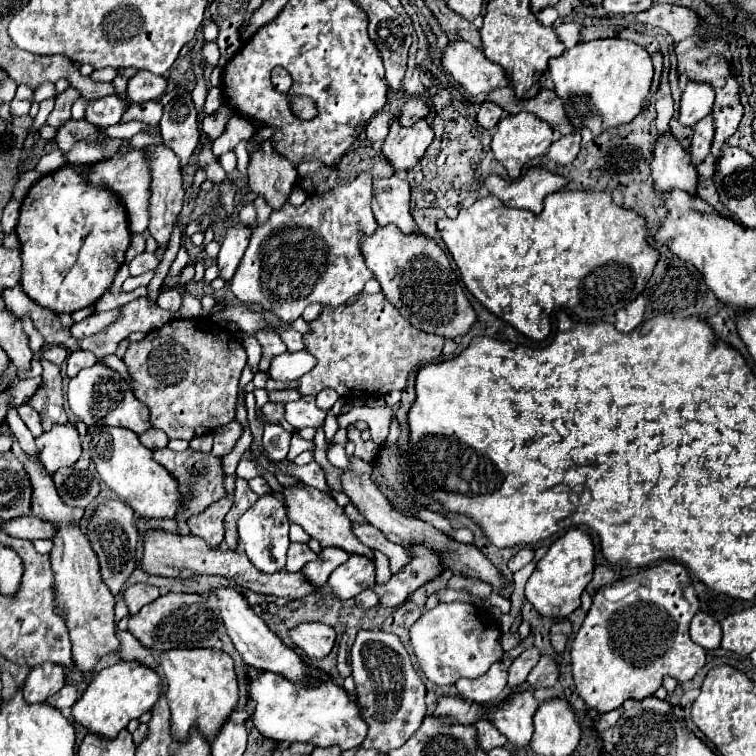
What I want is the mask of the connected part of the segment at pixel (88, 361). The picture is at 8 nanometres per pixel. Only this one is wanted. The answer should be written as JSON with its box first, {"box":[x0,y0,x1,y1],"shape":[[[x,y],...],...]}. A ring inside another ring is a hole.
{"box":[67,351,97,377],"shape":[[[73,351],[69,357],[67,357],[67,375],[69,377],[75,377],[81,369],[85,367],[93,367],[97,361],[97,357],[91,353],[91,351]]]}

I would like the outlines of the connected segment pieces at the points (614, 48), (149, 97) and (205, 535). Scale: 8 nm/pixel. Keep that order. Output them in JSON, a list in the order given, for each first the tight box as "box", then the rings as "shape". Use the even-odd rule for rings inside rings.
[{"box":[549,39,653,137],"shape":[[[597,39],[579,43],[561,57],[551,59],[549,75],[571,125],[577,125],[577,131],[591,131],[597,137],[603,131],[631,123],[641,113],[651,87],[653,65],[649,53],[633,41]]]},{"box":[127,69,167,101],"shape":[[[139,69],[129,81],[127,81],[127,99],[129,101],[153,101],[159,99],[165,93],[167,81],[161,75],[149,73],[145,69]]]},{"box":[187,475,235,549],"shape":[[[223,475],[223,485],[227,495],[219,501],[215,501],[213,505],[209,505],[207,509],[203,509],[203,513],[191,515],[187,519],[189,531],[191,535],[197,535],[201,539],[207,541],[207,545],[211,549],[217,549],[225,537],[225,527],[223,527],[223,519],[227,515],[227,511],[233,505],[233,495],[235,495],[235,475]]]}]

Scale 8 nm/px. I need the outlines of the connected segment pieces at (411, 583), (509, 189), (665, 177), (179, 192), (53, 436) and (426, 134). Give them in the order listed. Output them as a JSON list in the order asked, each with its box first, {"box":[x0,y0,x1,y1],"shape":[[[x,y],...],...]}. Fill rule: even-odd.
[{"box":[373,547,443,607],"shape":[[[413,547],[409,549],[409,555],[413,557],[411,563],[393,575],[389,583],[373,587],[373,591],[379,595],[379,607],[399,607],[417,587],[443,571],[441,563],[437,561],[437,553],[427,547]]]},{"box":[483,169,567,213],"shape":[[[529,169],[525,179],[517,179],[517,181],[503,181],[497,175],[489,175],[483,185],[485,189],[499,197],[503,201],[503,205],[507,207],[517,207],[517,209],[529,209],[533,213],[541,213],[541,203],[549,193],[559,191],[561,187],[565,187],[567,179],[543,171],[543,169]]]},{"box":[651,135,697,195],"shape":[[[673,135],[655,141],[651,177],[659,193],[683,189],[689,195],[697,195],[697,169],[691,165],[689,153]]]},{"box":[147,145,183,249],"shape":[[[159,145],[159,147],[147,147],[147,153],[149,157],[153,159],[153,167],[151,167],[151,173],[153,173],[153,183],[151,183],[151,221],[149,221],[149,233],[151,237],[159,243],[161,249],[167,249],[169,245],[169,235],[171,235],[171,227],[181,211],[181,205],[183,205],[183,185],[181,185],[181,169],[179,169],[179,161],[177,161],[177,155],[165,147],[165,145]]]},{"box":[35,423,81,475],"shape":[[[69,423],[55,425],[51,431],[41,433],[35,441],[39,449],[39,459],[49,475],[61,467],[71,467],[81,455],[79,433]]]},{"box":[381,119,433,173],"shape":[[[395,119],[381,147],[381,153],[385,155],[395,173],[411,171],[421,161],[431,141],[433,129],[427,125],[425,119],[417,121],[413,127],[401,127],[399,121]]]}]

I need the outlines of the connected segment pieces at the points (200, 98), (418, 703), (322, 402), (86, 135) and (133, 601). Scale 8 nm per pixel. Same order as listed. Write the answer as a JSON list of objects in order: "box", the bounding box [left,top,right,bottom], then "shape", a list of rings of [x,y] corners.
[{"box":[192,65,207,124],"shape":[[[201,65],[193,66],[195,74],[195,87],[192,92],[192,99],[195,104],[195,108],[198,112],[198,123],[201,124],[205,115],[202,114],[207,94],[206,81],[203,77],[203,69]]]},{"box":[351,629,427,753],"shape":[[[361,629],[351,649],[351,667],[357,685],[357,701],[363,707],[363,717],[369,725],[369,733],[361,747],[377,749],[379,753],[389,753],[401,747],[419,729],[427,715],[425,685],[413,669],[403,643],[393,633]]]},{"box":[317,389,339,411],"shape":[[[323,389],[321,393],[317,393],[317,407],[323,411],[329,411],[337,401],[339,401],[339,393],[333,389]]]},{"box":[55,119,101,151],"shape":[[[69,119],[69,121],[65,121],[65,125],[61,125],[57,129],[55,141],[57,141],[59,149],[69,151],[71,145],[79,139],[99,139],[99,137],[101,137],[101,133],[93,125],[89,125],[85,119],[81,119],[81,121]]]},{"box":[123,583,159,615],"shape":[[[147,583],[129,585],[129,587],[125,589],[125,593],[123,593],[123,599],[125,599],[125,603],[127,603],[131,615],[137,613],[143,605],[155,601],[157,597],[159,597],[159,589],[153,587],[153,585],[147,585]]]}]

